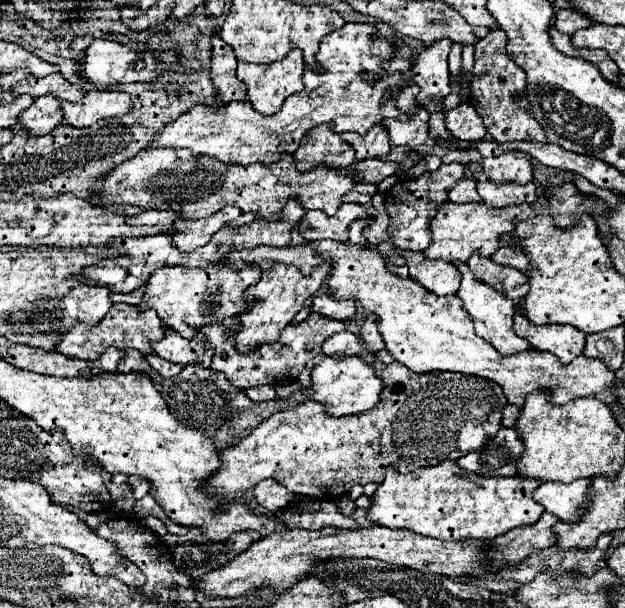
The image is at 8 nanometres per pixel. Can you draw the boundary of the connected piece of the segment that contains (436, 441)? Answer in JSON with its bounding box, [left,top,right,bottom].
[205,361,507,499]

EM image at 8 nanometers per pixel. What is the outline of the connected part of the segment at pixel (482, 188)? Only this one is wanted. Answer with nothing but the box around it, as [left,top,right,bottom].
[477,179,537,207]

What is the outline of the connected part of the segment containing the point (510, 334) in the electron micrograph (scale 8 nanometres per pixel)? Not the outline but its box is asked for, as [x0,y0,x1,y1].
[455,261,531,353]

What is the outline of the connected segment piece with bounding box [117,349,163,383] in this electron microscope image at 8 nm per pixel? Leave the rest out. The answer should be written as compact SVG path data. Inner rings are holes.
M127 349L125 351L127 355L125 355L125 359L119 363L119 367L117 367L117 371L121 371L121 373L129 373L129 371L141 371L141 373L147 373L153 381L157 381L157 383L161 383L163 381L163 377L157 373L157 371L153 371L151 369L151 365L145 361L145 355L143 353L137 353L135 349Z

